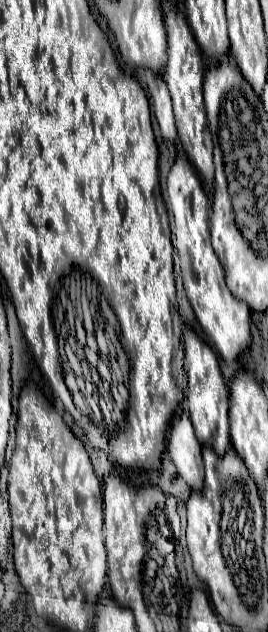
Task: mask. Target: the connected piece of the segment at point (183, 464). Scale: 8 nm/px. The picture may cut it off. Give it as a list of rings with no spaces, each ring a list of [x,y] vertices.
[[[180,413],[170,427],[168,453],[170,453],[172,463],[178,469],[180,477],[190,485],[190,489],[202,491],[204,471],[202,471],[200,443],[196,441],[190,417],[186,413]]]

